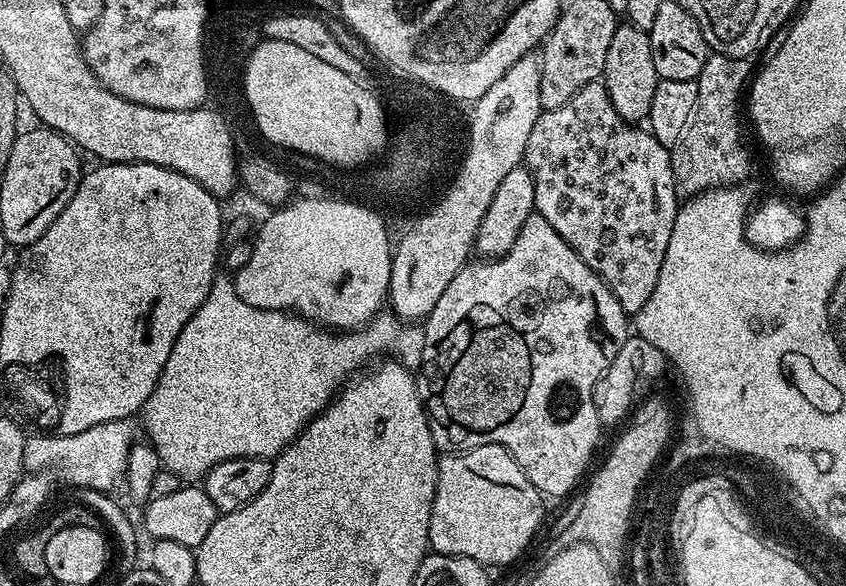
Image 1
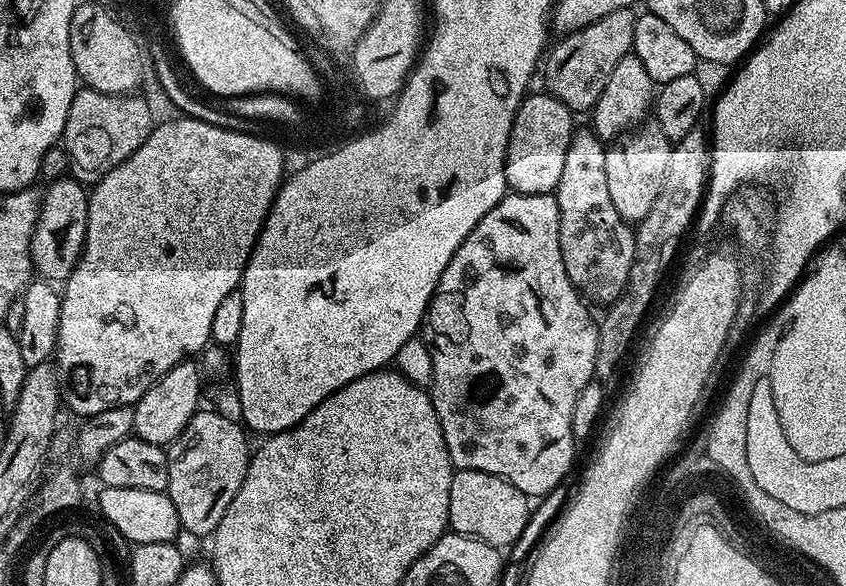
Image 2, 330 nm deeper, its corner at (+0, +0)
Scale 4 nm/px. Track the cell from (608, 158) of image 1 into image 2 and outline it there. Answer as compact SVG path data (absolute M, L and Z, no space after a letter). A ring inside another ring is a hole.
M573 131L570 150L566 150L566 163L562 165L562 178L554 195L560 211L562 262L570 282L589 301L597 300L601 306L613 304L628 285L630 270L636 263L636 242L629 221L621 218L618 210L614 210L614 202L610 202L610 189L606 186L606 144L595 132Z

